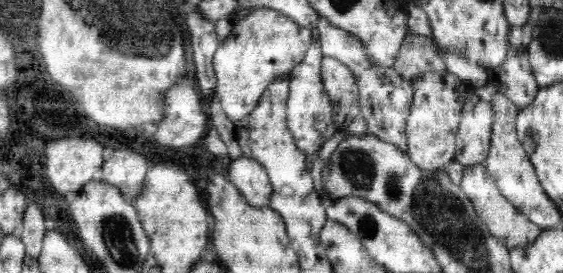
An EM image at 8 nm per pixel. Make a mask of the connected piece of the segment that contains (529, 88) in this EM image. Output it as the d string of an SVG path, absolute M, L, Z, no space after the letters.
M528 51L510 53L499 67L488 69L488 83L511 99L517 108L525 108L540 89L529 63Z

